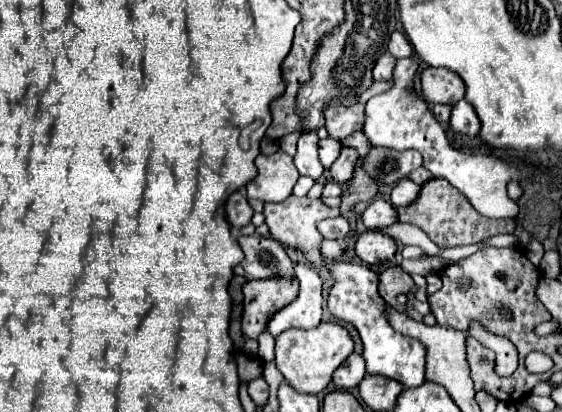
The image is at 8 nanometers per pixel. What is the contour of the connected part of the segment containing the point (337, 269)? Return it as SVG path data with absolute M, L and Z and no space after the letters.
M335 262L329 268L335 284L329 292L329 312L343 322L349 322L357 328L363 342L363 358L367 362L367 374L379 374L385 378L399 380L403 386L419 386L425 382L425 348L419 340L395 332L385 314L385 300L377 294L377 274L363 264Z

